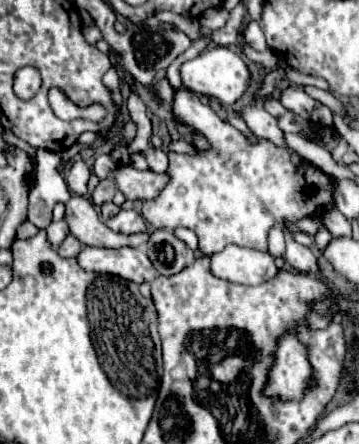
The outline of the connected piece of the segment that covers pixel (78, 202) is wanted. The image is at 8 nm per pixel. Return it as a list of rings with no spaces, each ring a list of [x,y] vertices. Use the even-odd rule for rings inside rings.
[[[73,194],[69,204],[65,204],[65,222],[69,224],[71,236],[75,236],[85,246],[103,246],[103,248],[121,248],[131,246],[137,248],[147,242],[149,234],[115,234],[101,222],[93,204],[87,202],[83,196]]]

